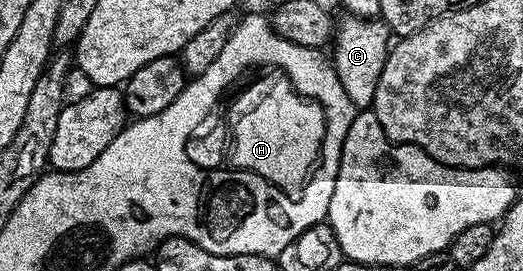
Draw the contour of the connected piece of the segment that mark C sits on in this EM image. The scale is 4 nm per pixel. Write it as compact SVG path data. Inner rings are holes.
M345 16L335 26L335 37L331 43L331 61L339 76L339 84L343 84L343 92L351 96L354 106L358 108L372 107L375 100L375 88L379 84L379 76L383 72L383 64L391 49L391 31L384 22L377 18L359 18Z

